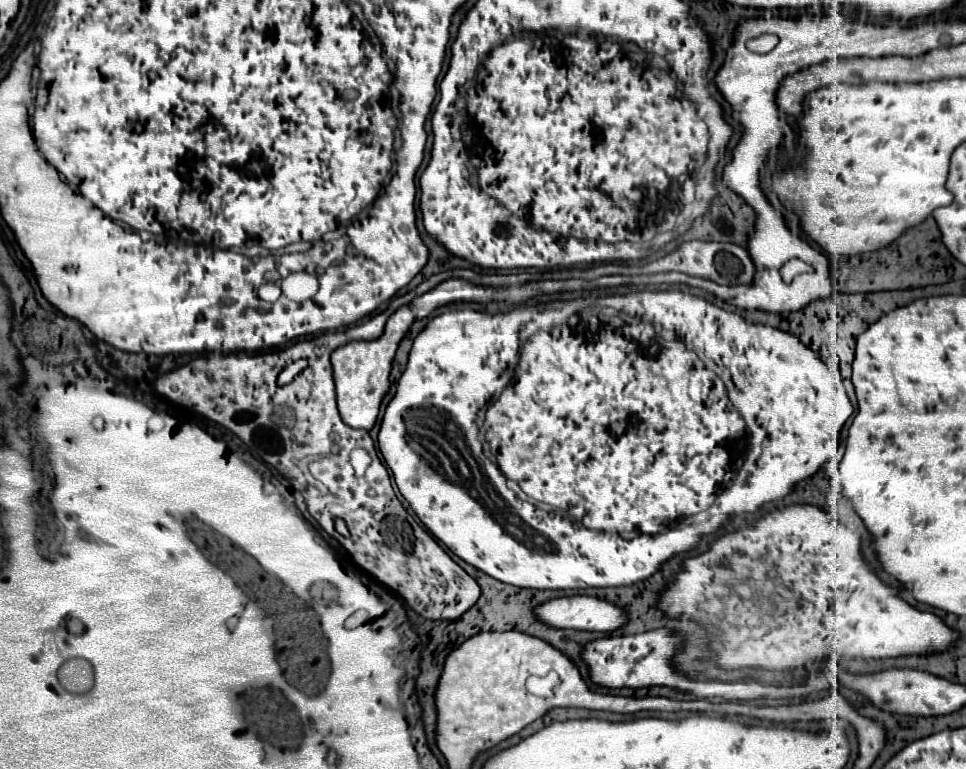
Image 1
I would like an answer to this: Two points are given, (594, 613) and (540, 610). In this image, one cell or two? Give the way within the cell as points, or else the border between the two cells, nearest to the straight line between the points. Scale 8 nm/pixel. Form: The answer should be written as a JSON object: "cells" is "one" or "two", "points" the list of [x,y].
{"cells":"one","points":[[584,605],[573,610]]}

